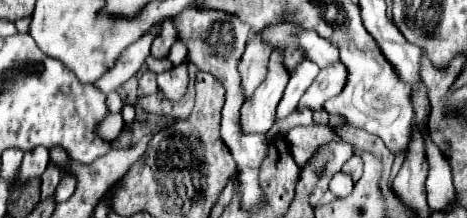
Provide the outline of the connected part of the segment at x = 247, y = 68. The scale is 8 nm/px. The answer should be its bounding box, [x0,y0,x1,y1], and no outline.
[239,33,273,95]

